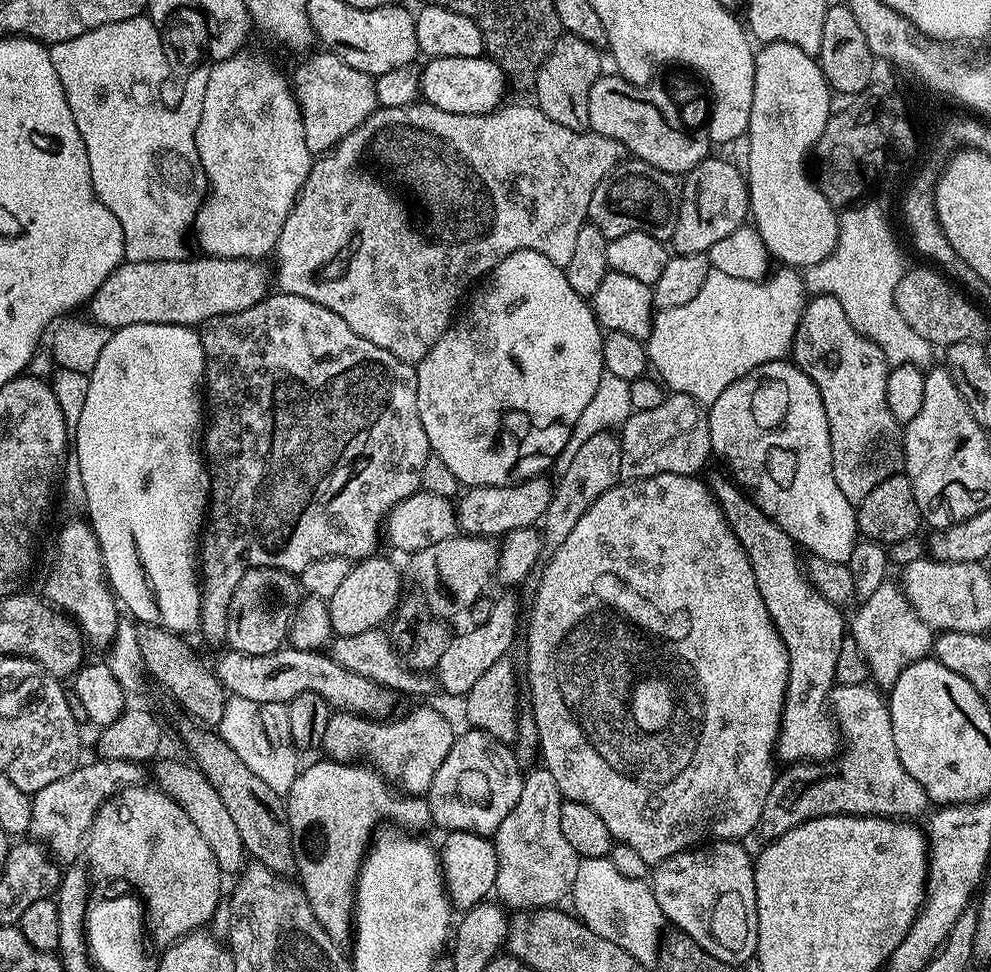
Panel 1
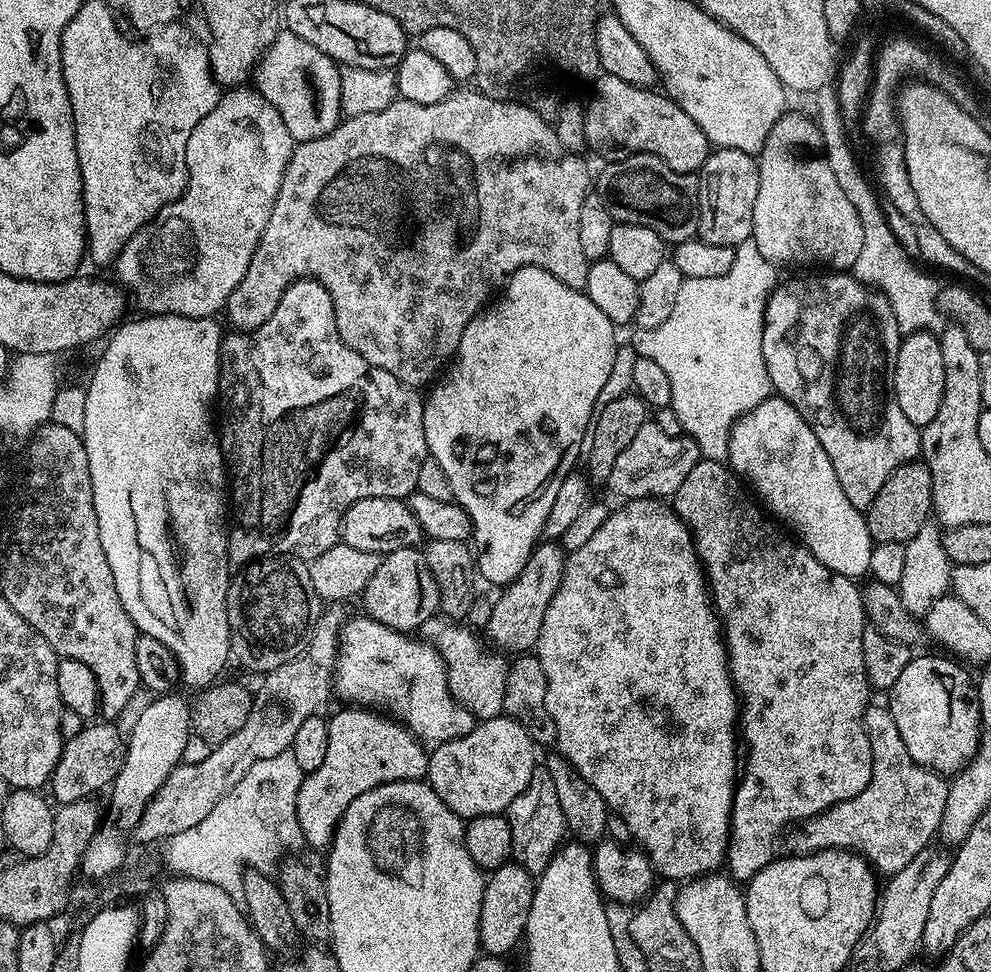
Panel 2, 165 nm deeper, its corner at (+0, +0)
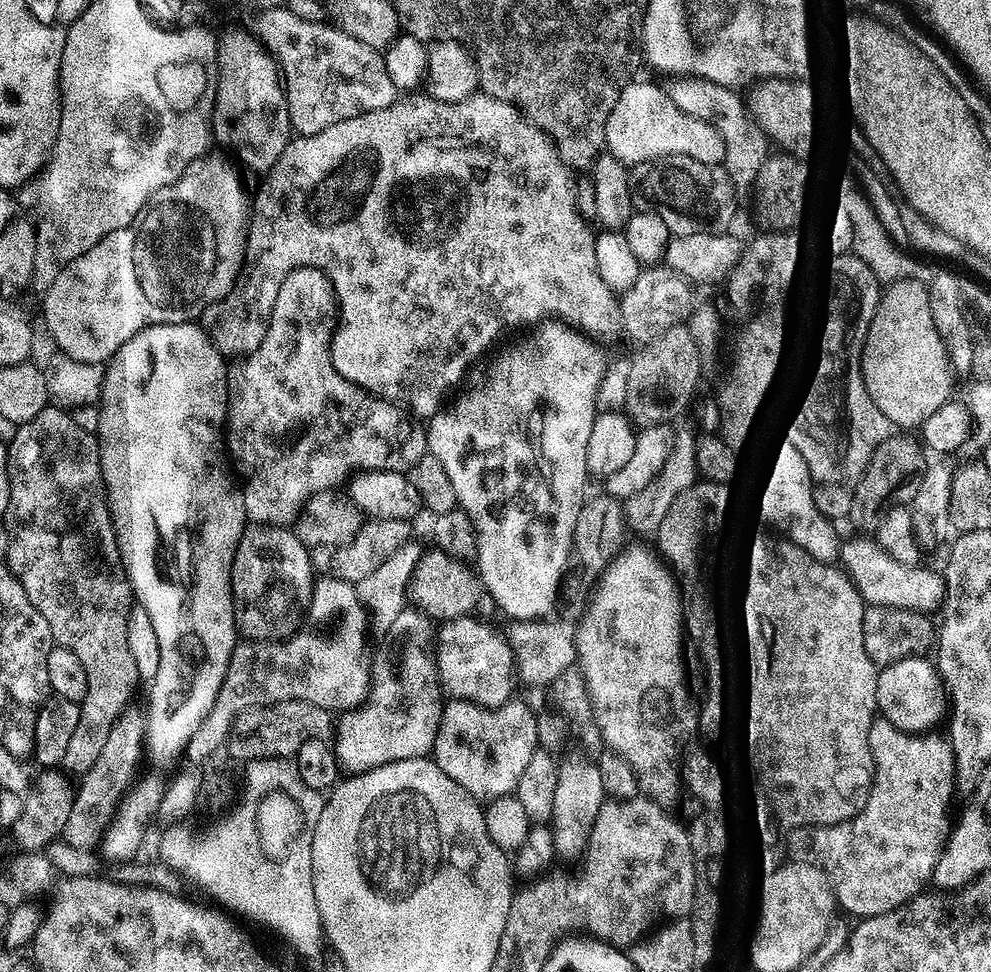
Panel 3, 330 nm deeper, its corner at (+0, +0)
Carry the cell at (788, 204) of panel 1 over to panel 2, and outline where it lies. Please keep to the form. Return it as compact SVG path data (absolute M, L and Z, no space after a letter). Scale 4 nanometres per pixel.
M786 112L778 122L775 123L774 129L767 135L766 142L763 144L763 150L758 154L759 166L759 188L758 196L756 196L756 204L753 214L753 230L752 237L764 258L772 263L774 267L783 268L783 266L804 266L806 264L826 264L828 268L837 271L847 271L853 269L856 258L860 255L862 242L864 242L862 224L856 213L856 209L850 204L844 195L835 175L833 175L830 166L823 154L821 134L817 125L808 117L808 119L800 114L791 114Z

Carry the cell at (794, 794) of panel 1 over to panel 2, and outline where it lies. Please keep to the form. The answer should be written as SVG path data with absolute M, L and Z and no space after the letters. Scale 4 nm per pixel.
M869 706L864 715L864 729L868 732L868 736L872 740L872 777L866 786L866 790L862 790L862 794L858 794L846 802L838 802L834 806L827 808L824 812L819 812L816 816L806 818L799 821L795 826L789 827L783 833L782 848L785 853L798 856L809 856L811 852L821 852L827 848L843 848L863 856L869 864L874 866L875 871L881 877L891 878L898 870L902 870L902 866L907 866L910 862L914 862L916 855L924 848L929 847L933 843L934 837L939 833L942 814L946 810L946 794L948 793L949 781L941 773L931 772L928 768L923 768L918 762L914 762L914 758L910 758L910 754L906 750L906 742L902 742L902 734L898 734L898 726L894 726L894 718L887 707L876 708L876 706Z

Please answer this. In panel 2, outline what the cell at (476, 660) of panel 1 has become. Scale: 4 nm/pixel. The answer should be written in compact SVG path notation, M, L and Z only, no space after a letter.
M540 542L533 548L526 566L503 589L499 597L495 597L490 622L486 629L487 643L501 653L524 654L535 649L538 638L542 634L542 618L546 618L546 610L562 582L566 552L559 543Z

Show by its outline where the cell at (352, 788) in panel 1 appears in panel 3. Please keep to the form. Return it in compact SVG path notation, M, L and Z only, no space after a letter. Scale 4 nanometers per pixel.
M408 608L396 615L394 622L383 629L382 636L384 641L376 657L370 660L367 696L334 724L336 761L348 774L369 772L403 759L427 757L438 734L442 689L430 651L434 640L433 625L422 612Z

